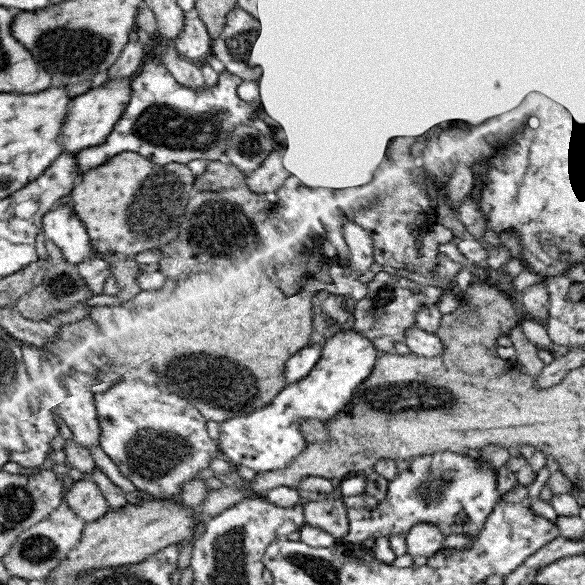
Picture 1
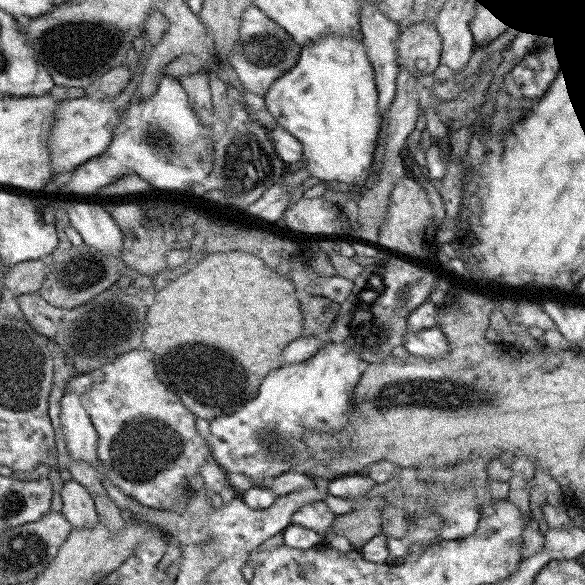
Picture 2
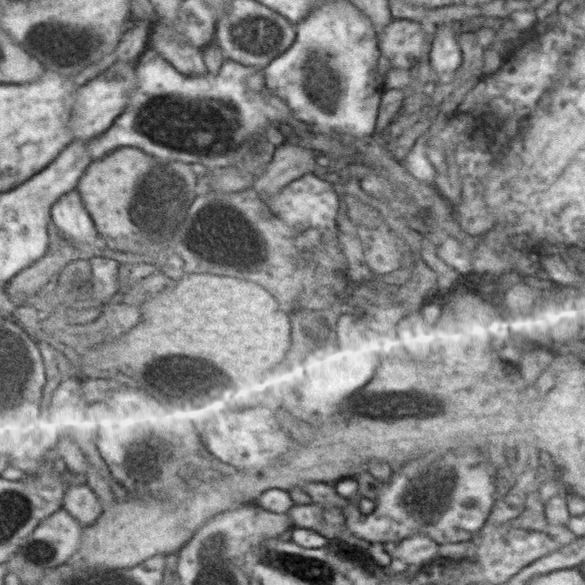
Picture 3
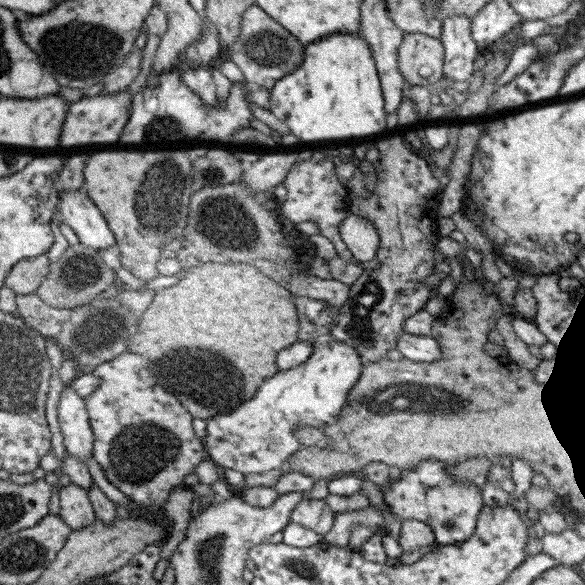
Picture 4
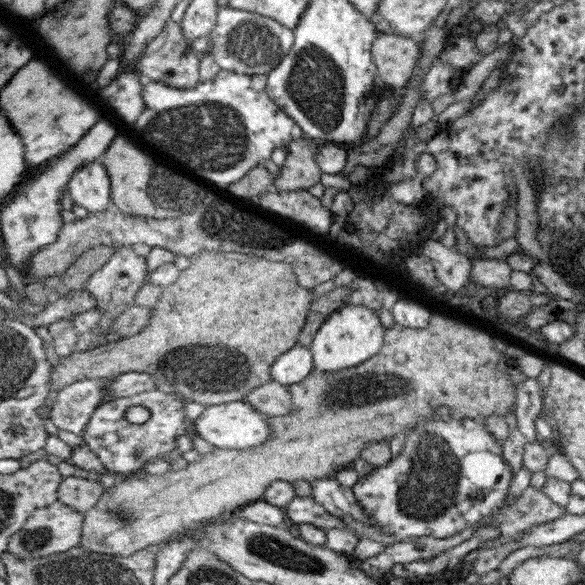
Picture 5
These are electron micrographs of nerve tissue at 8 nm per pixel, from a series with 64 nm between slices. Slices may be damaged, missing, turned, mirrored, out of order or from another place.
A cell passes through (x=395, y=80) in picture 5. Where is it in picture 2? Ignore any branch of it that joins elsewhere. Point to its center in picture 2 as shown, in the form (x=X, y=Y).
(x=419, y=42)

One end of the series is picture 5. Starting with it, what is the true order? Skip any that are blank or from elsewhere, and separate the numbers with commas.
5, 3, 1, 4, 2

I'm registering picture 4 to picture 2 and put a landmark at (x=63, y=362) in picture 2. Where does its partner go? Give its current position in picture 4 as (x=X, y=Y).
(x=61, y=364)

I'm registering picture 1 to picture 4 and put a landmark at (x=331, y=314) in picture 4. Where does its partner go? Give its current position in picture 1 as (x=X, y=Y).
(x=345, y=311)

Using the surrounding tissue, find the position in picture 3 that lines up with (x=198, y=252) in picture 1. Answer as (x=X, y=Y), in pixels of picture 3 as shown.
(x=198, y=257)

